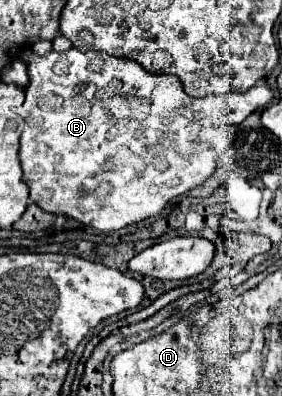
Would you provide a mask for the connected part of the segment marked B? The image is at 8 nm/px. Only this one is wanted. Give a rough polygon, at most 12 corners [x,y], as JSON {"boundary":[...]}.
{"boundary":[[32,55],[30,201],[100,231],[204,183],[224,99]]}

